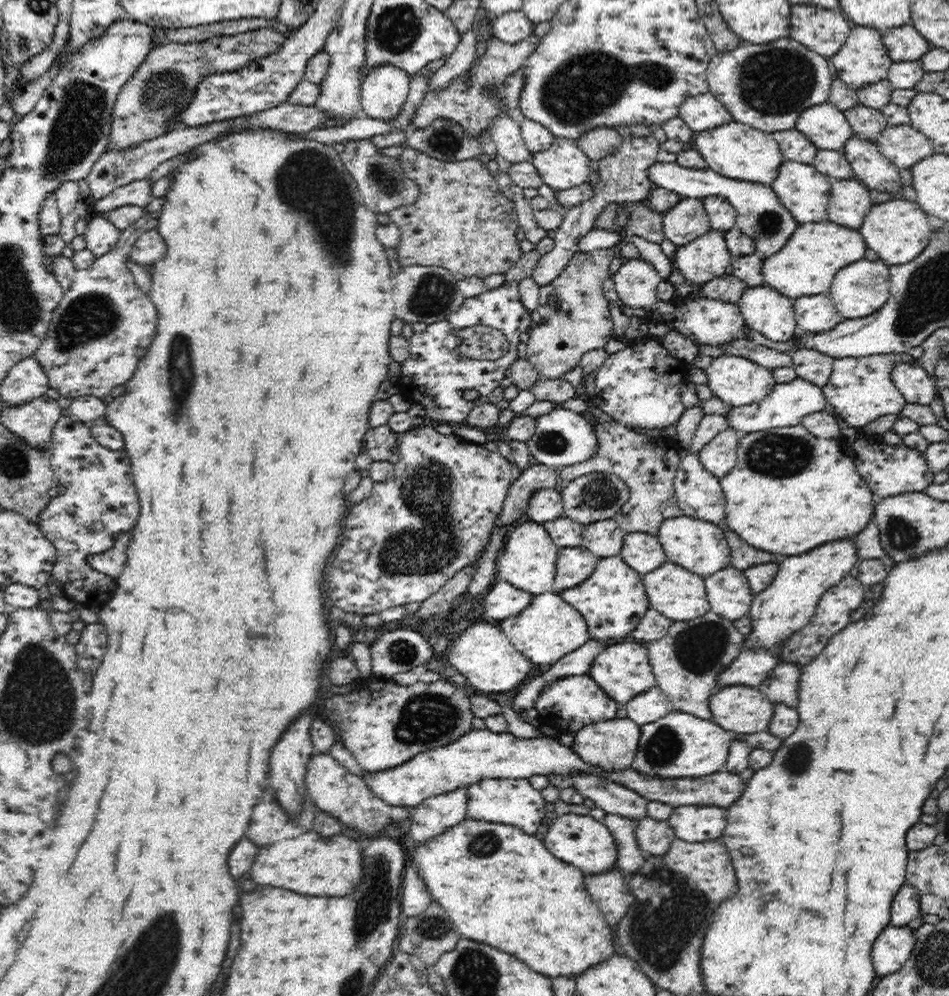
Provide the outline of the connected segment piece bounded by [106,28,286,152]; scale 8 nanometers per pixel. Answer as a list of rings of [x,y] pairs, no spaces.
[[[263,28],[232,36],[214,37],[199,43],[158,44],[118,93],[106,152],[129,149],[178,128],[180,124],[177,118],[190,104],[204,77],[246,68],[253,60],[278,52],[285,40],[286,36],[282,33]]]

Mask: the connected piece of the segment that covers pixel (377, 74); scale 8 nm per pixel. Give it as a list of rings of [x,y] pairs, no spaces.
[[[378,64],[364,75],[361,111],[370,118],[394,118],[407,99],[411,74],[393,64]]]

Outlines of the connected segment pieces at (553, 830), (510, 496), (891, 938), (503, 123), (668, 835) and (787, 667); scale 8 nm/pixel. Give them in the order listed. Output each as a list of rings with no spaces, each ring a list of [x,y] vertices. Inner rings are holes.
[[[567,813],[556,818],[544,836],[544,844],[556,858],[578,866],[585,875],[610,870],[615,866],[616,856],[619,854],[608,827],[590,815]]]
[[[534,463],[530,468],[520,473],[520,476],[512,482],[504,504],[494,520],[494,528],[506,527],[517,524],[525,518],[525,512],[529,506],[530,497],[543,488],[554,489],[562,482],[559,476],[559,468]]]
[[[888,925],[872,944],[870,957],[874,965],[874,974],[885,977],[899,971],[912,952],[914,946],[913,930],[906,926]]]
[[[509,115],[498,116],[488,124],[487,130],[496,143],[497,153],[513,164],[532,160],[532,152],[528,150],[521,135],[520,124]]]
[[[650,817],[640,819],[635,830],[639,852],[647,856],[662,856],[662,854],[666,854],[672,844],[672,840],[676,838],[672,830],[673,828],[670,828],[666,822],[652,820]]]
[[[782,663],[776,666],[763,684],[758,687],[773,703],[784,704],[796,709],[798,705],[800,670],[794,663]]]

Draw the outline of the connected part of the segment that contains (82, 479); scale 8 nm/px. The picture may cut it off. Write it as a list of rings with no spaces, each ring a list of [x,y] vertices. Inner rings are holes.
[[[66,412],[54,424],[50,438],[49,466],[66,490],[51,499],[38,516],[38,529],[57,550],[57,561],[47,584],[57,584],[62,596],[76,604],[98,608],[112,598],[117,581],[90,567],[86,556],[110,550],[116,538],[122,532],[132,530],[137,522],[140,505],[131,471],[131,458],[124,450],[103,448],[86,423]]]

